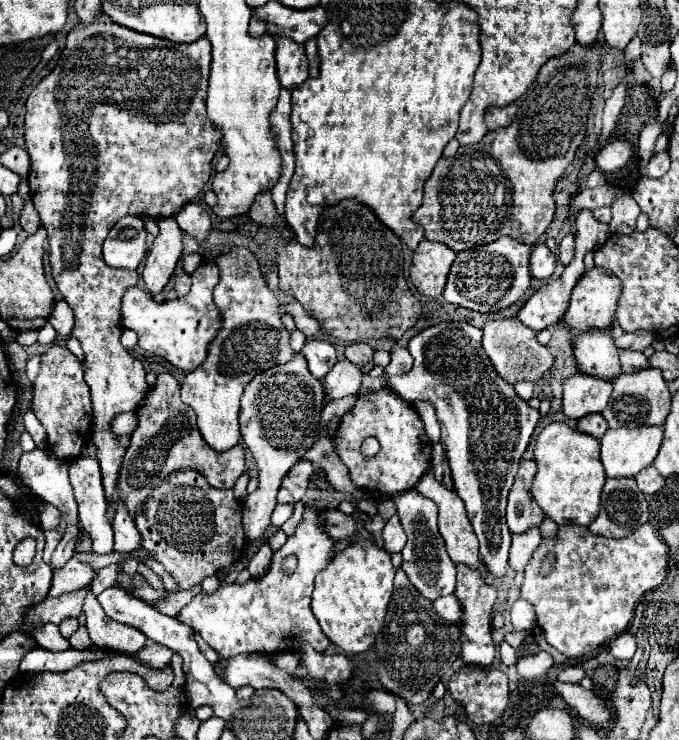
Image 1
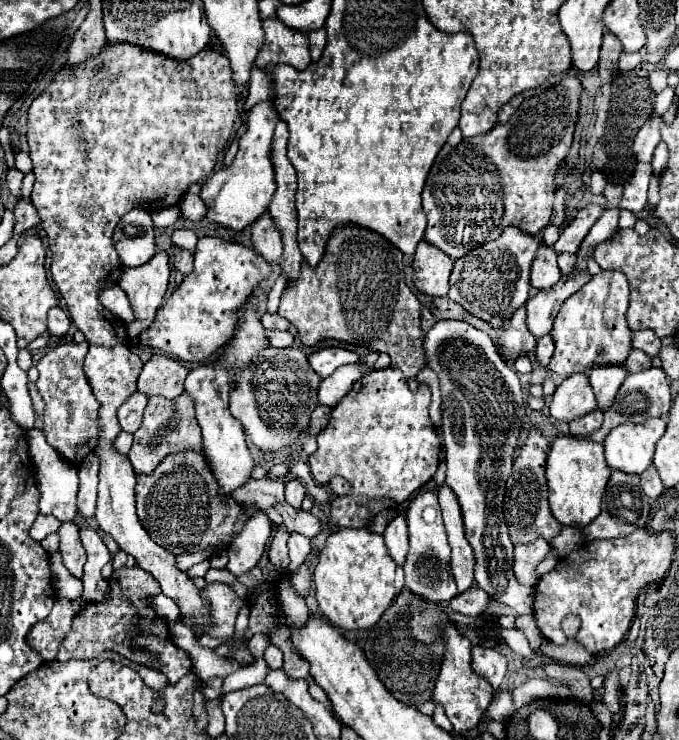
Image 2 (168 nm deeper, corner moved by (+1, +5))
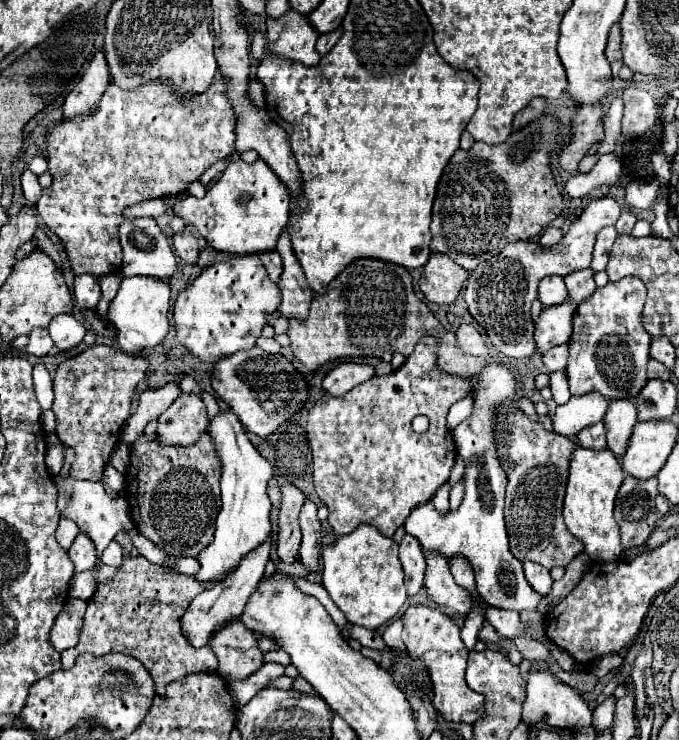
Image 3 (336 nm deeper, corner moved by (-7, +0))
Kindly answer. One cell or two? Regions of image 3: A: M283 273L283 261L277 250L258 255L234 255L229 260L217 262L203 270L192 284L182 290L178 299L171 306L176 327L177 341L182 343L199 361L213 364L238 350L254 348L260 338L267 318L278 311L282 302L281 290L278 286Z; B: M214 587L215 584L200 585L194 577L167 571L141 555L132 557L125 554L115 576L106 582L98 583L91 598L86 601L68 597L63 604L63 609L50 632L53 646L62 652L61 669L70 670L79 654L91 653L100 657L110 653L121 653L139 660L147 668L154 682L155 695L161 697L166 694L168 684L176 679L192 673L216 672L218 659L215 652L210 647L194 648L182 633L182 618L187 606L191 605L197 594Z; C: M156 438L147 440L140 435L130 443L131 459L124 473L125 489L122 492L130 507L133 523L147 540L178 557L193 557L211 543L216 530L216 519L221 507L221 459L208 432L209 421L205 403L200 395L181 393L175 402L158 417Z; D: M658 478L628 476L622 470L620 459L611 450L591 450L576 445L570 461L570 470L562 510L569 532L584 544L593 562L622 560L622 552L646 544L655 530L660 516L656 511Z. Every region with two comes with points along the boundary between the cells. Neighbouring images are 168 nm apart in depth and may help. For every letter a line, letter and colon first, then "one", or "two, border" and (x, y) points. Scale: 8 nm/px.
A: two, border (258, 255), (268, 277), (277, 285)
B: two, border (87, 601), (78, 642), (62, 652)
C: two, border (207, 429), (190, 445), (168, 445), (156, 438)
D: two, border (626, 475), (616, 493), (613, 509), (613, 517), (619, 527), (619, 541), (624, 549)

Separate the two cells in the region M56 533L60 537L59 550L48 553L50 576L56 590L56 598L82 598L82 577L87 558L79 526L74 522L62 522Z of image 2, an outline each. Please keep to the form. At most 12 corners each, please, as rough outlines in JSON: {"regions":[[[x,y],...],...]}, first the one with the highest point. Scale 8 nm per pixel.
{"regions":[[[62,522],[56,531],[63,563],[82,579],[86,551],[80,529]],[[60,551],[48,553],[56,598],[82,598],[82,579],[65,567]]]}

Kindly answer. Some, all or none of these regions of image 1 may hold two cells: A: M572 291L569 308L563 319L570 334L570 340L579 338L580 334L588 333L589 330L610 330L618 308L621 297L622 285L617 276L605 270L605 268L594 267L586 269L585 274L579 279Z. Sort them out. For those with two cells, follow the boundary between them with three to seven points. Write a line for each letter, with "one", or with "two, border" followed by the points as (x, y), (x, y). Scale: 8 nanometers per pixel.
A: one

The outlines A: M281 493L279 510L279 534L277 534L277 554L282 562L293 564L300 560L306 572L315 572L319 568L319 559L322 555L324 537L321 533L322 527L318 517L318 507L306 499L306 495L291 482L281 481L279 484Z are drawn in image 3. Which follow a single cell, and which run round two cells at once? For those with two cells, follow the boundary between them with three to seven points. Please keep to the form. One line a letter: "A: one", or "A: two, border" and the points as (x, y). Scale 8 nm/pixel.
A: two, border (306, 499), (298, 514), (301, 531), (301, 542), (297, 555), (299, 559)

